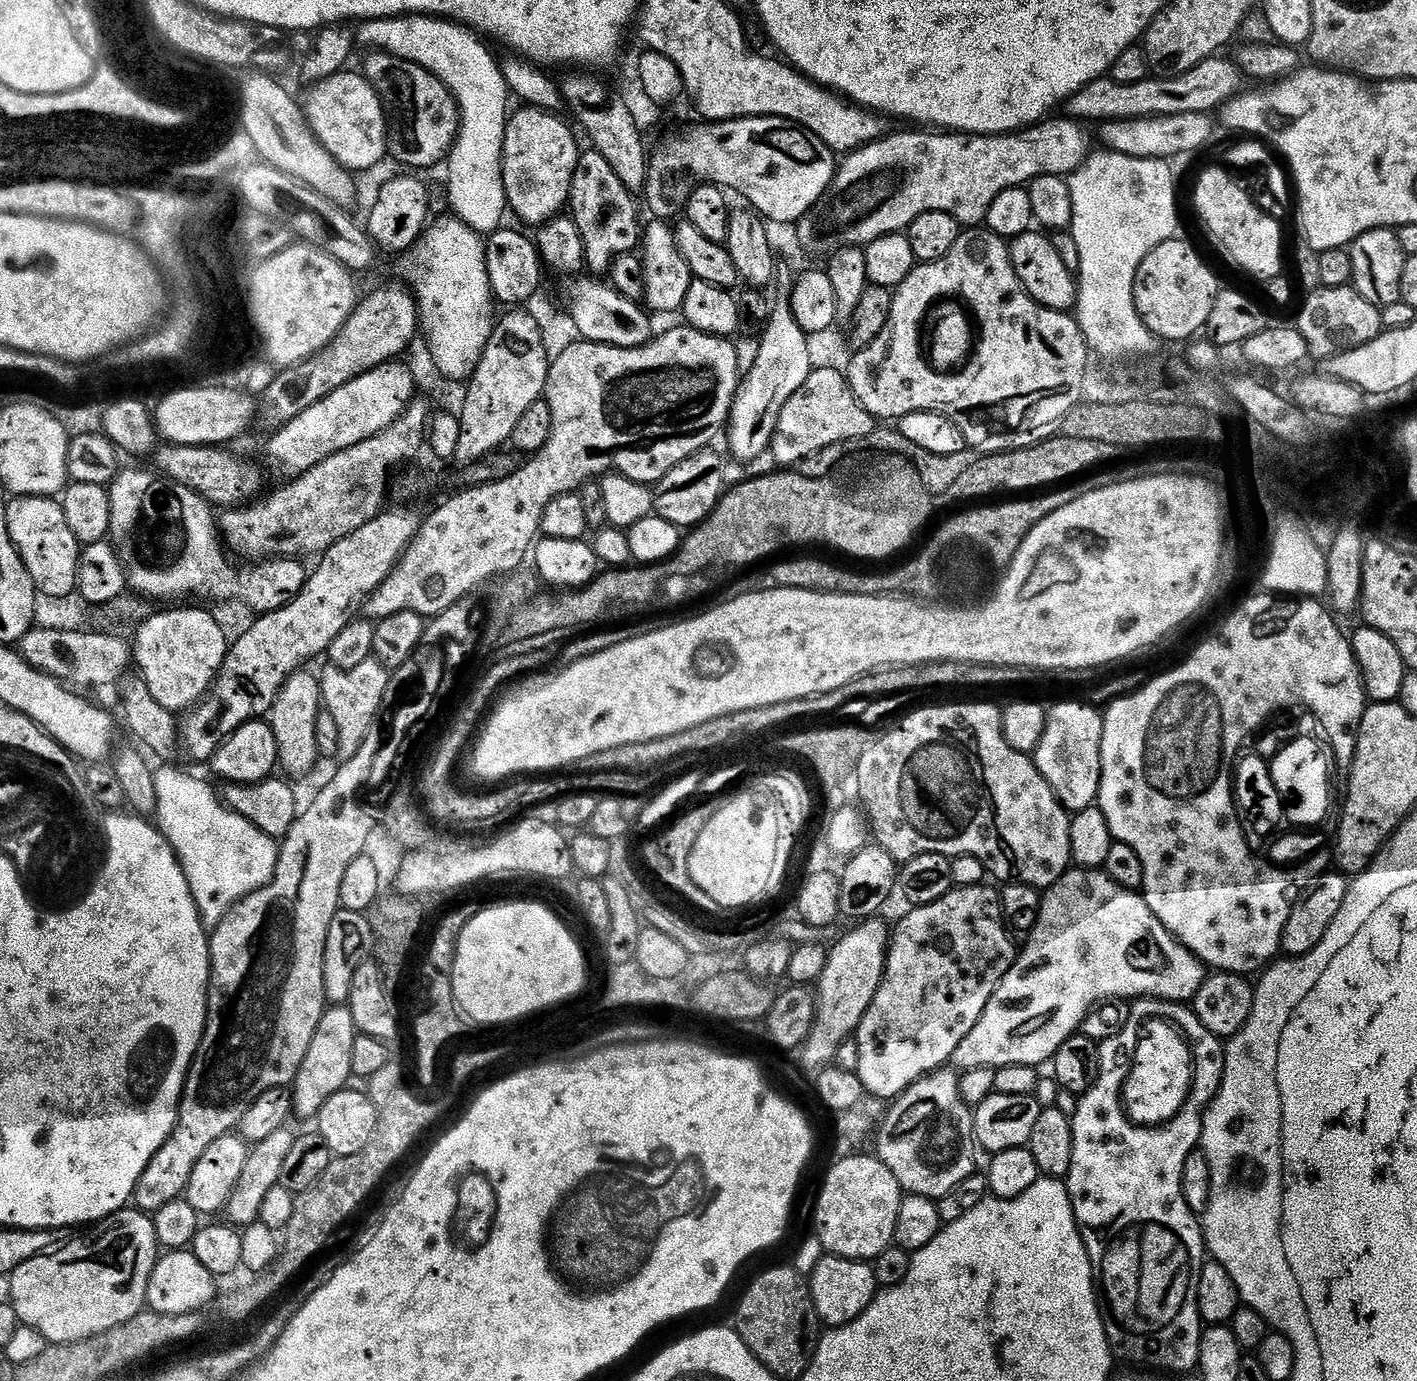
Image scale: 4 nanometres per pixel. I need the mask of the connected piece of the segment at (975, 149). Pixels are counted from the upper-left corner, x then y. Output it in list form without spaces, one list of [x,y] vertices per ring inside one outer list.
[[[1045,118],[1019,132],[992,136],[974,136],[951,130],[893,131],[879,140],[863,144],[839,161],[836,176],[820,201],[795,225],[796,236],[801,242],[799,245],[808,254],[820,251],[835,254],[842,248],[867,246],[892,232],[903,233],[912,225],[914,218],[918,218],[918,214],[926,214],[926,210],[950,212],[964,226],[979,225],[987,221],[990,206],[994,206],[994,198],[998,198],[1002,190],[1023,188],[1040,175],[1071,177],[1088,161],[1093,148],[1092,140],[1084,129],[1087,127],[1076,118],[1052,119]]]

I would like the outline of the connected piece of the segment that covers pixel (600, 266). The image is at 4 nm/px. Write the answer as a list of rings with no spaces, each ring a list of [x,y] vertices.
[[[595,150],[585,151],[580,157],[572,179],[571,203],[576,204],[574,219],[584,239],[584,263],[593,273],[601,274],[613,267],[617,256],[631,252],[641,243],[642,223],[637,197],[624,182],[614,178],[614,166]]]

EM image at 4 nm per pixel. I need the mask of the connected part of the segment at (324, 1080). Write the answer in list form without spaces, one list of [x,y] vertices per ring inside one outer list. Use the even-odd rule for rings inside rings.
[[[332,1006],[320,1019],[316,1036],[310,1042],[309,1053],[305,1056],[294,1081],[294,1112],[298,1117],[314,1117],[336,1091],[341,1091],[353,1079],[352,1063],[354,1062],[356,1037],[356,1020],[348,1006]]]

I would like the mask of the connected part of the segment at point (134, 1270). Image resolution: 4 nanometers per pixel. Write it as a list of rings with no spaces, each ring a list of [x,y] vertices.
[[[135,1206],[121,1208],[113,1216],[99,1221],[95,1227],[85,1232],[88,1232],[85,1236],[70,1241],[53,1256],[48,1256],[49,1254],[29,1256],[10,1273],[10,1281],[12,1280],[10,1300],[15,1304],[21,1321],[33,1324],[35,1328],[41,1328],[53,1341],[62,1344],[102,1334],[134,1318],[134,1314],[145,1311],[148,1283],[152,1277],[152,1270],[156,1267],[158,1256],[156,1221],[149,1213]]]

